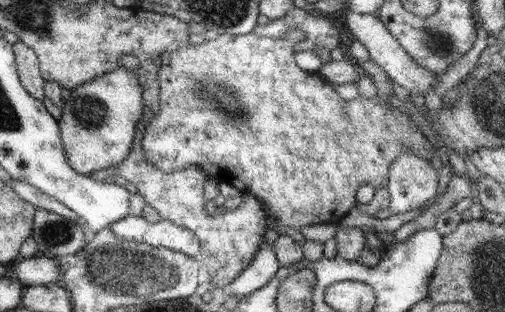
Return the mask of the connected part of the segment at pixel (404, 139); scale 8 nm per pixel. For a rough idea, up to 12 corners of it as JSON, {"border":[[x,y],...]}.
{"border":[[305,33],[171,52],[142,139],[270,223],[339,224],[409,114],[295,62]]}

